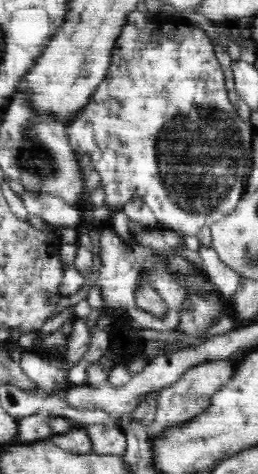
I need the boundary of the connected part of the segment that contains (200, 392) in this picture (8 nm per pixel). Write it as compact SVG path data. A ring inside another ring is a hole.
M228 361L204 363L189 370L179 381L163 389L153 421L154 427L164 430L180 428L204 416L204 413L213 406L213 396L230 382L234 371Z

